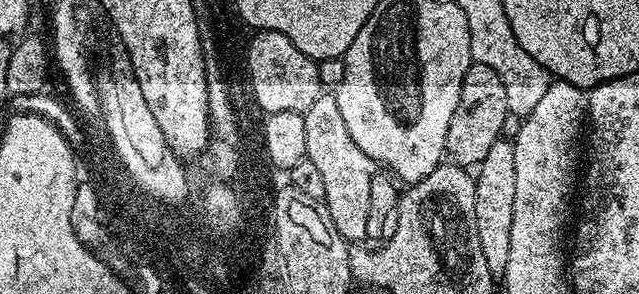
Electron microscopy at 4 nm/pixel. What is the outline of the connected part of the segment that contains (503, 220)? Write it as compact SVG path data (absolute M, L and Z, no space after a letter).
M501 138L490 146L486 158L475 169L474 230L478 234L478 246L486 258L493 278L503 277L510 262L510 222L514 218L514 143Z

